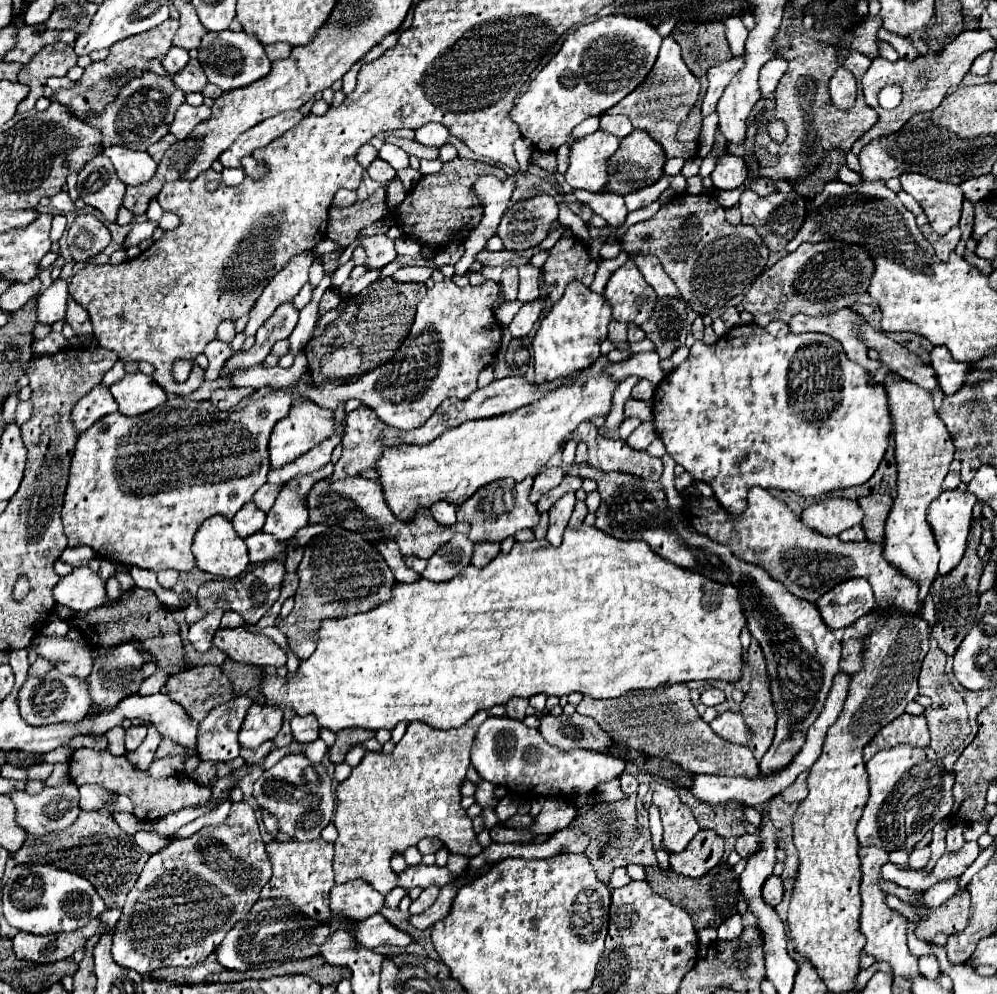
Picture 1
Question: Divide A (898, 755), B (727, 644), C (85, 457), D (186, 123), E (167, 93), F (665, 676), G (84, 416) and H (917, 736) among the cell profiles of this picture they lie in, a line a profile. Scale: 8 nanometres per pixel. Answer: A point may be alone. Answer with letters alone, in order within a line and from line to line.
A
B F
C
D
E
G
H

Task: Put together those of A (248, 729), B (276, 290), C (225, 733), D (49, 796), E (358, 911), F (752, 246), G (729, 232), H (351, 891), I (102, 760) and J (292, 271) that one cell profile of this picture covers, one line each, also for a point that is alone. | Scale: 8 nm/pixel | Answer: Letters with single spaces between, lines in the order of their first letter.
A
B J
C
D
E H
F G
I

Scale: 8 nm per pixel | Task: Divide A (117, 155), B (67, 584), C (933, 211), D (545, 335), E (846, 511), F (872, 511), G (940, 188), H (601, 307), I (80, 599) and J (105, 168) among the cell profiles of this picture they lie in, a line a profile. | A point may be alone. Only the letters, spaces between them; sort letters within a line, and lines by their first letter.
A
B I
C G
D H
E
F
J

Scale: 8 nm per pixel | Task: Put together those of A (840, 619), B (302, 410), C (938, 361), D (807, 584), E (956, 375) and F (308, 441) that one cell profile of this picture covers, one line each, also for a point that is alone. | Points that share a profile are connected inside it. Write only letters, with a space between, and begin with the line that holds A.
A
B F
C E
D

